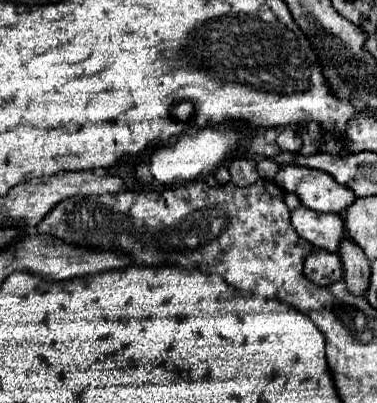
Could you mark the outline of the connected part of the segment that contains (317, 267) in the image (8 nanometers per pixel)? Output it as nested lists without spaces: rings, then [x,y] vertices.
[[[313,251],[305,261],[305,273],[313,283],[327,287],[343,279],[343,263],[339,263],[337,253]]]

